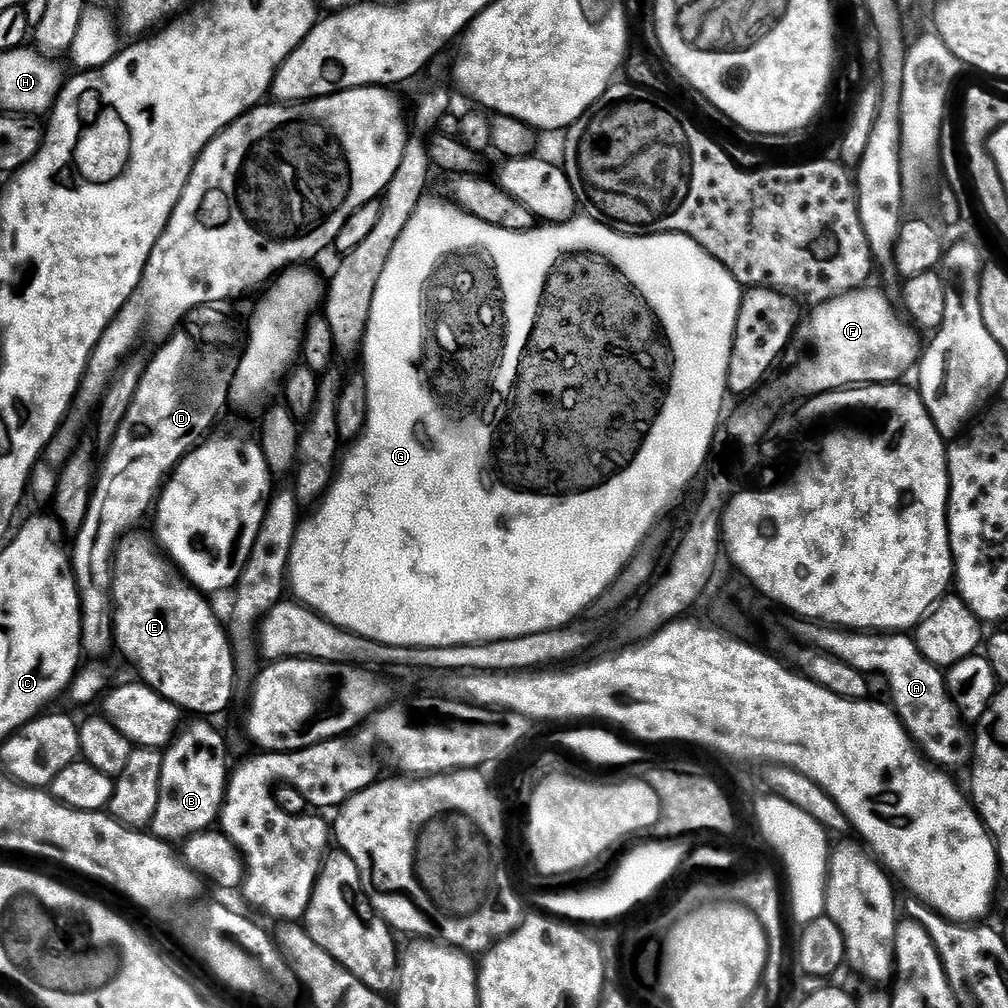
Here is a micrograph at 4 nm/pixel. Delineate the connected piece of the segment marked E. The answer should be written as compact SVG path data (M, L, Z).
M136 535L123 537L116 549L112 577L115 647L136 666L143 683L181 711L214 718L231 704L234 694L232 644L208 605L209 597L193 588L151 539Z

